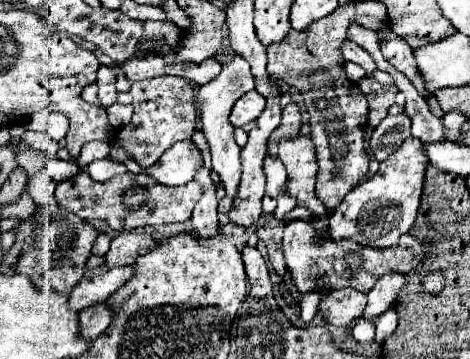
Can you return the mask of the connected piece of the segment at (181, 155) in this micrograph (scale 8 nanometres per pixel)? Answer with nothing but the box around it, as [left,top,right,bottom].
[125,140,203,186]

